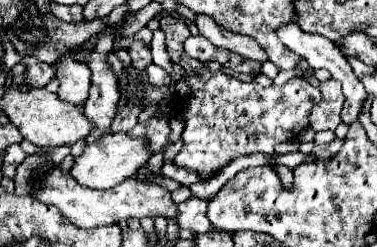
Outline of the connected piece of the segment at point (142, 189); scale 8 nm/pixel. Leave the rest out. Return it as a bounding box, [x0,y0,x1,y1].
[33,166,177,230]

